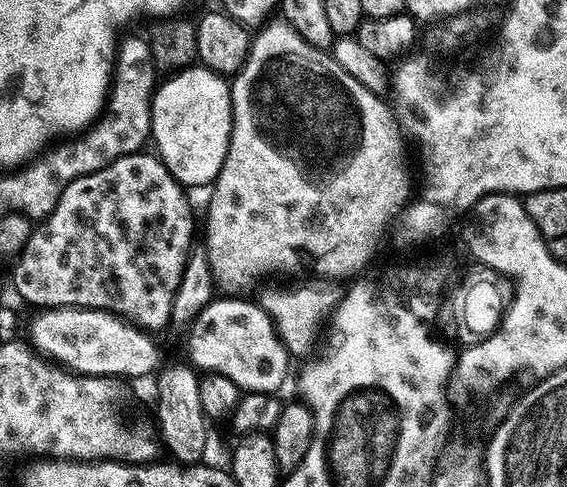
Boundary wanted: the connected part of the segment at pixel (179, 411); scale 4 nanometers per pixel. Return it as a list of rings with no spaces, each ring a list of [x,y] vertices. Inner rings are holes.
[[[167,363],[158,371],[155,380],[157,390],[157,420],[159,436],[164,447],[177,462],[194,465],[202,461],[207,446],[207,417],[200,402],[199,376],[190,363]]]

